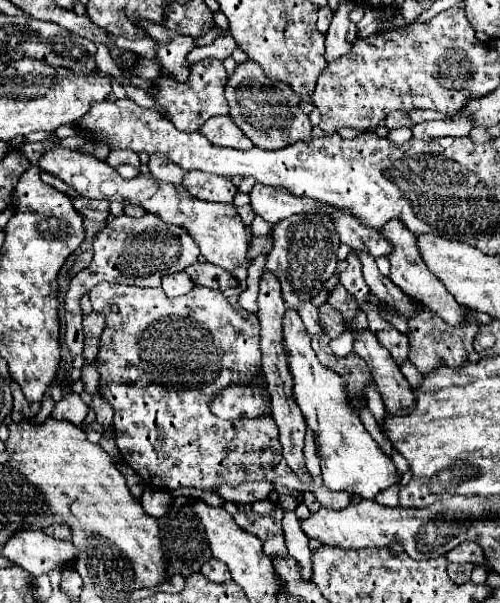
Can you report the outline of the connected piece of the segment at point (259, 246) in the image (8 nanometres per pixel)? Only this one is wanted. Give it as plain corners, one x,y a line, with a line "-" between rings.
267,234
267,236
253,236
253,238
255,238
255,242
251,242
253,248
251,248
251,258
249,260
253,260
259,254
267,254
271,250
271,244
273,244
271,234

